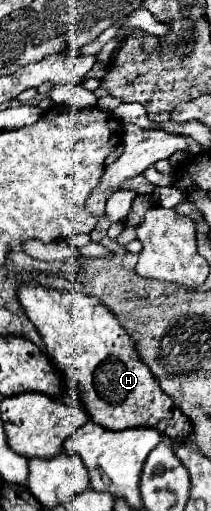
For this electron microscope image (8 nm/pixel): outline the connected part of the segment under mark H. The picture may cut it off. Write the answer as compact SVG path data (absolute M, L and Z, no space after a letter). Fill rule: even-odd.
M30 282L18 288L18 300L40 332L54 366L62 372L64 393L80 398L96 424L108 430L146 426L160 430L172 440L188 438L192 432L188 418L162 391L148 366L138 358L134 340L122 328L112 310L100 304L98 298L82 292L58 292L38 282Z

